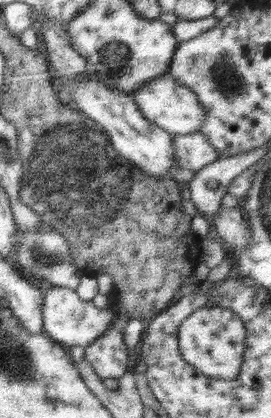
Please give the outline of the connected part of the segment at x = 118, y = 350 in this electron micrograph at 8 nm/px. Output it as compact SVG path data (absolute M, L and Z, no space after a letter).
M110 328L96 342L85 347L84 360L101 380L120 379L127 371L128 349L121 332Z

